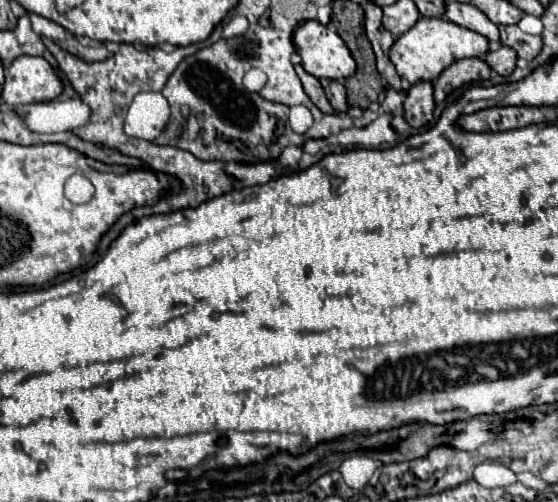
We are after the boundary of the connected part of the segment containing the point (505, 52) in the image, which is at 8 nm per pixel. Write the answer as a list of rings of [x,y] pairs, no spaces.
[[[501,46],[499,50],[491,50],[491,52],[487,54],[487,64],[489,64],[497,74],[501,74],[503,78],[513,74],[515,62],[517,62],[517,54],[515,54],[515,50],[511,50],[509,46]]]

